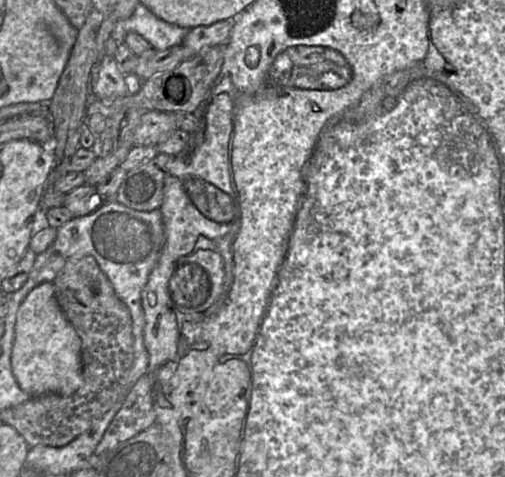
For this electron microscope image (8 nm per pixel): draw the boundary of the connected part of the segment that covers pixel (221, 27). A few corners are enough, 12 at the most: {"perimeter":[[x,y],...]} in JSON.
{"perimeter":[[235,18],[190,29],[181,45],[198,54],[226,43]]}

